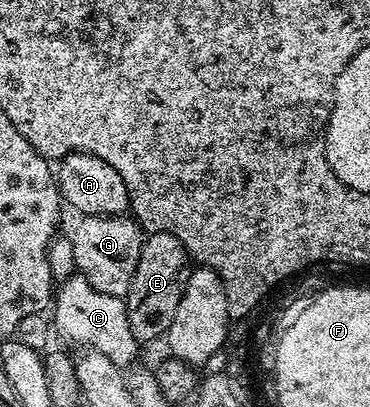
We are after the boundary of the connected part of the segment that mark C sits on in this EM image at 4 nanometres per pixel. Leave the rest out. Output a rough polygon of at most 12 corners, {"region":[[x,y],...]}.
{"region":[[76,272],[55,290],[63,337],[116,366],[138,361],[124,298]]}

